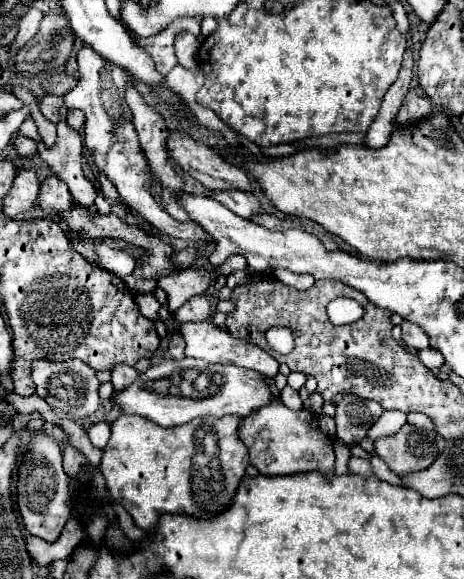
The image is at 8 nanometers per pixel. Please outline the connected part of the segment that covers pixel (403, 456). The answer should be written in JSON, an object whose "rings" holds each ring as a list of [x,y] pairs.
{"rings":[[[404,424],[394,436],[376,440],[376,454],[398,476],[420,472],[426,470],[438,456],[436,434]]]}

